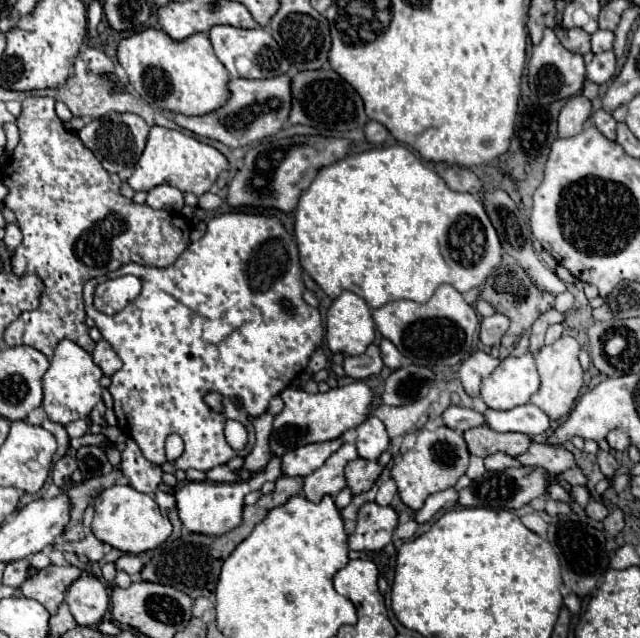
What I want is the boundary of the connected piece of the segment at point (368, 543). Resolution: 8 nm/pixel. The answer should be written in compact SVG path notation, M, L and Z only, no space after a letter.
M365 503L357 515L357 527L349 535L349 549L353 551L379 551L391 539L397 527L397 513L393 507Z

